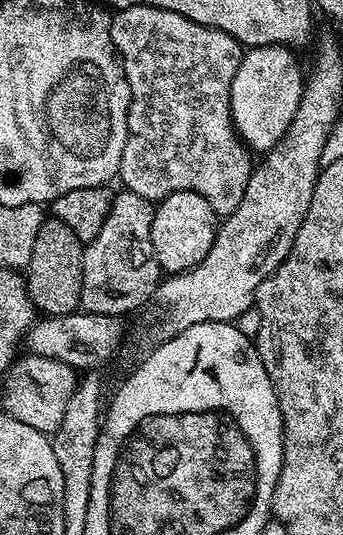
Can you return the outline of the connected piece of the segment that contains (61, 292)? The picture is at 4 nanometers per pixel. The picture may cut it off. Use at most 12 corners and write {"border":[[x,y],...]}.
{"border":[[44,220],[25,270],[29,299],[56,317],[80,308],[84,242]]}

